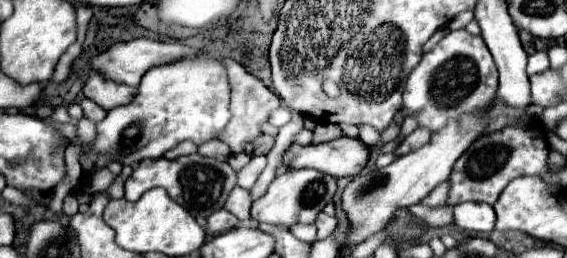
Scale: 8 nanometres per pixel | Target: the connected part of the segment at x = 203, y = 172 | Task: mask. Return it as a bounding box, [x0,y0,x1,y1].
[125,154,237,218]

